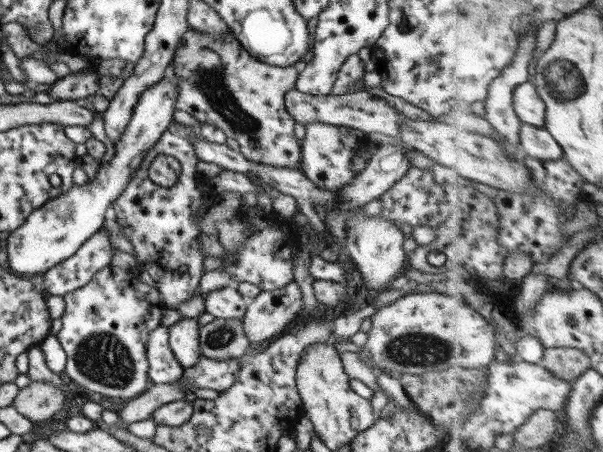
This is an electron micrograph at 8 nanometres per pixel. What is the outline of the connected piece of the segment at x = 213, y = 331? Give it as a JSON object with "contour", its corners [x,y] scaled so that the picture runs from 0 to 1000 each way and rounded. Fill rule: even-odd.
{"contour":[[[358,704],[350,715],[330,728],[330,763],[333,785],[357,799],[378,801],[380,796],[398,794],[405,785],[415,783],[411,770],[418,761],[406,746],[405,715],[401,706],[365,706]]]}

